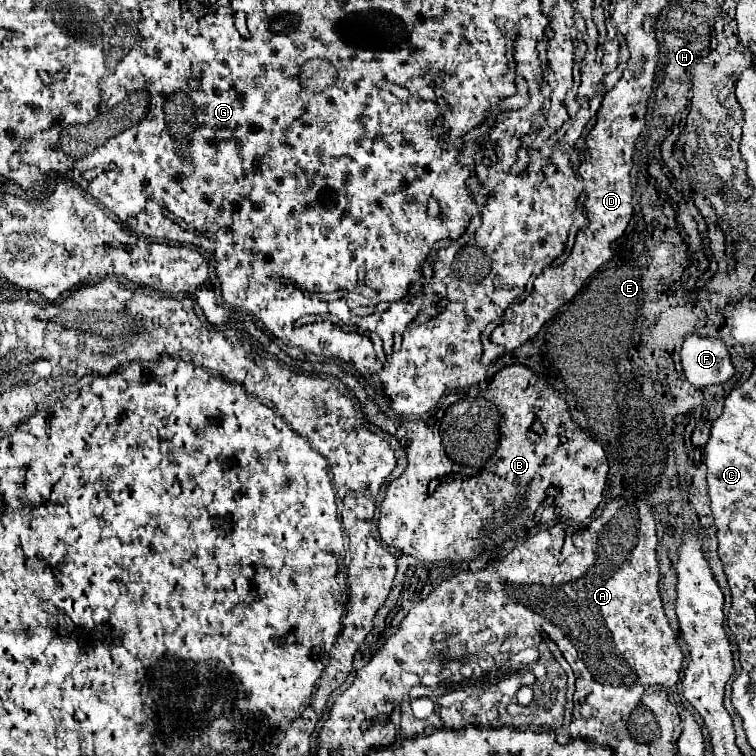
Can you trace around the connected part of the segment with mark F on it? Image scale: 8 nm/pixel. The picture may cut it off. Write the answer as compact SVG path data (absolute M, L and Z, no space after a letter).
M688 336L680 352L680 362L686 380L696 388L722 384L734 376L728 348L718 338Z

